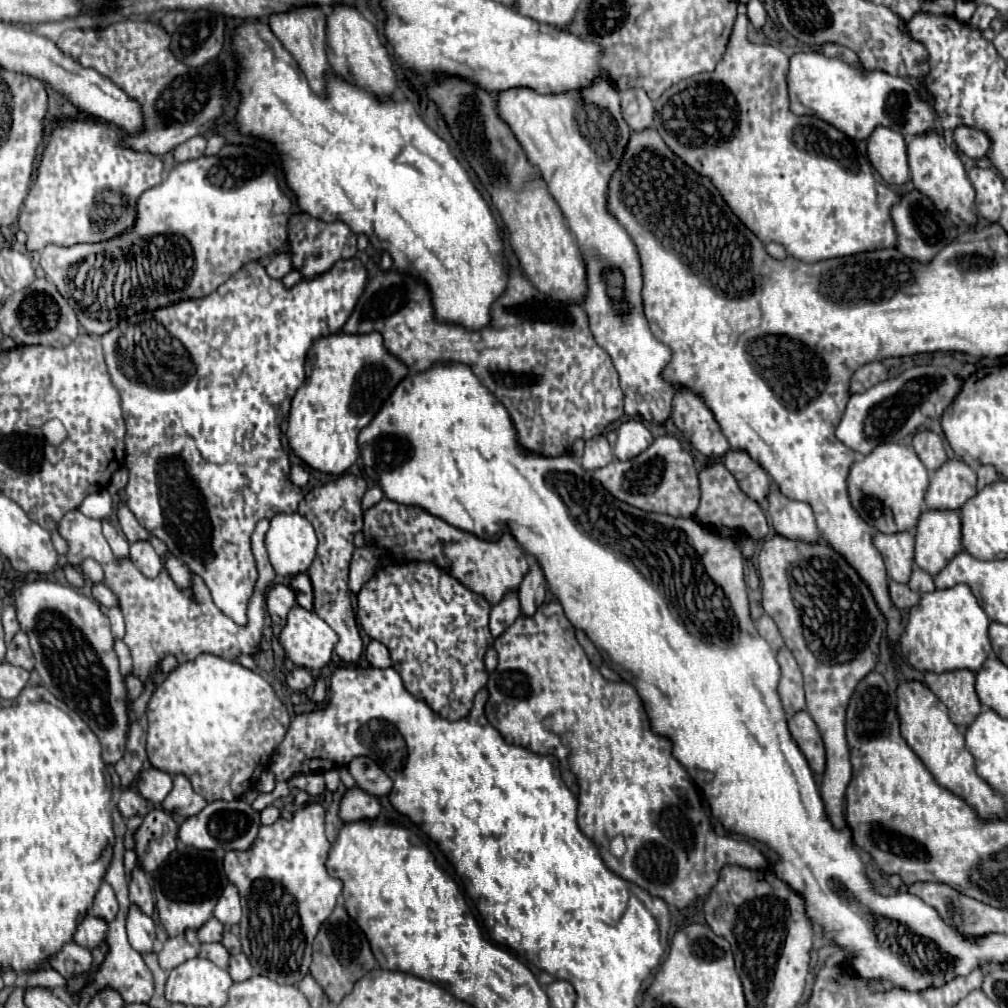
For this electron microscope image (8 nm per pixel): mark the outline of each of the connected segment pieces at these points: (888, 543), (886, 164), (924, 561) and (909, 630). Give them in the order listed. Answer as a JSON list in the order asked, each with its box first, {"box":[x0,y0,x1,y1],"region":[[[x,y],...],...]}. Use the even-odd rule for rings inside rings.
[{"box":[873,533,913,583],"region":[[[875,533],[873,545],[879,549],[885,561],[885,569],[889,579],[897,583],[907,583],[913,569],[913,535],[903,533]]]},{"box":[867,127,909,185],"region":[[[877,127],[867,141],[867,155],[885,183],[903,185],[909,181],[907,143],[901,133],[887,127]]]},{"box":[915,511,961,575],"region":[[[923,511],[915,533],[915,563],[937,575],[961,551],[961,517],[957,511]]]},{"box":[899,585,991,671],"region":[[[967,585],[935,589],[931,593],[923,593],[921,601],[909,609],[907,625],[899,639],[899,649],[903,659],[917,671],[977,671],[991,651],[987,627],[989,619]]]}]

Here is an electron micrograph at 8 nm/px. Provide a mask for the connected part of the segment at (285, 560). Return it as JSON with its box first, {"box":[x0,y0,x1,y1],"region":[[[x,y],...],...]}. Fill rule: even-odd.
{"box":[265,513,317,579],"region":[[[279,513],[277,517],[271,519],[271,527],[265,535],[265,545],[267,545],[269,561],[275,569],[275,573],[281,579],[291,579],[299,573],[307,573],[307,569],[311,567],[311,563],[315,559],[315,551],[317,551],[317,535],[315,535],[311,521],[307,521],[303,515]]]}

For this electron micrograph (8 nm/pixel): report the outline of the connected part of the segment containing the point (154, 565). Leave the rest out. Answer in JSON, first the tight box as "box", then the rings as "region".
{"box":[129,541,163,577],"region":[[[139,541],[131,545],[131,555],[129,559],[133,561],[133,565],[145,575],[145,577],[157,577],[163,569],[161,565],[161,557],[155,553],[155,549],[151,547],[149,541]]]}

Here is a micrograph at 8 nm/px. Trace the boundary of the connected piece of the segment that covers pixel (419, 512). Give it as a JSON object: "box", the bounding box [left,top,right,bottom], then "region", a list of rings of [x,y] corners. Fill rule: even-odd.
{"box":[349,499,529,605],"region":[[[381,499],[377,505],[365,511],[363,537],[365,545],[355,549],[351,559],[349,589],[353,593],[361,591],[361,587],[383,567],[383,559],[387,557],[391,557],[395,563],[431,561],[439,569],[449,569],[457,581],[485,597],[491,605],[497,605],[507,593],[517,591],[523,577],[529,573],[527,555],[509,533],[505,533],[499,541],[483,541],[473,533],[441,521],[421,507],[399,505],[389,499]]]}

